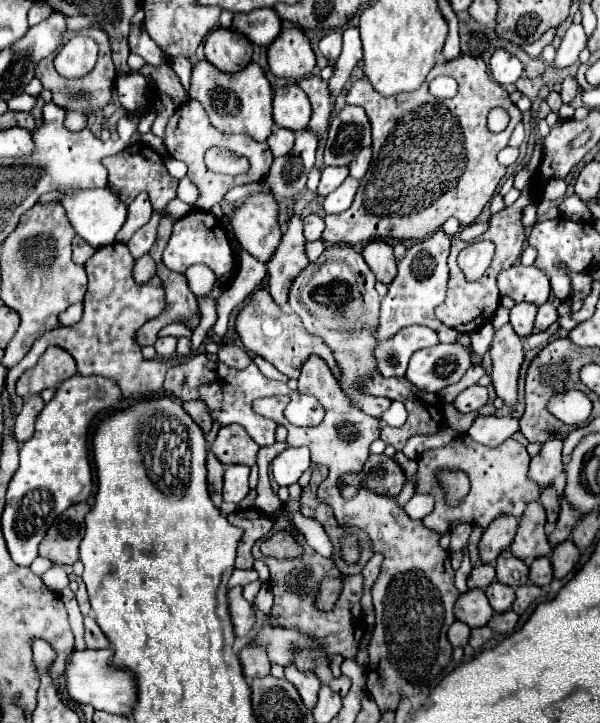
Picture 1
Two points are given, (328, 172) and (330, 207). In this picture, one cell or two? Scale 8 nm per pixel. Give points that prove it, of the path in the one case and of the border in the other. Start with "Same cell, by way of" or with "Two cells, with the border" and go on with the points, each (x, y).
Two cells, with the border (323, 199), (331, 191), (337, 189), (349, 176)

